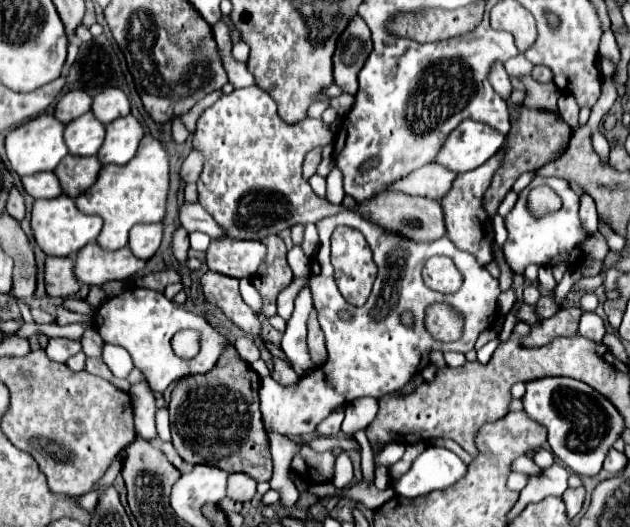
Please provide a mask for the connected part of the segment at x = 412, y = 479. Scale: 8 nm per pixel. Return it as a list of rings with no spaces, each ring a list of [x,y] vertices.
[[[427,447],[413,467],[395,483],[395,493],[419,497],[437,489],[447,489],[467,473],[467,465],[445,447]]]

